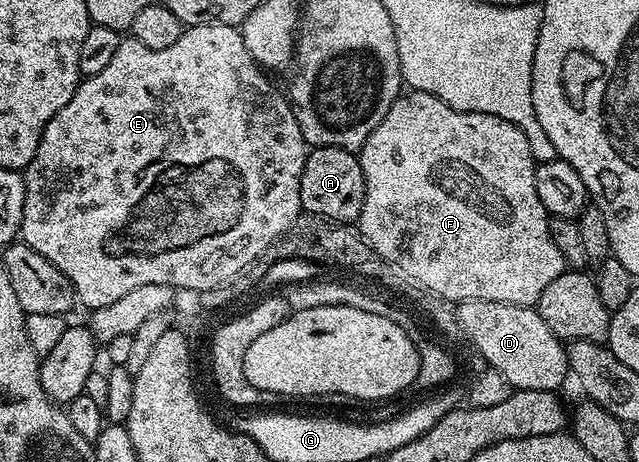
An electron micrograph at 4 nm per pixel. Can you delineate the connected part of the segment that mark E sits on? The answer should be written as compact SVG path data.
M191 24L183 27L180 34L180 42L175 42L172 46L167 46L164 50L148 50L148 46L144 46L144 42L133 38L123 38L120 46L116 46L116 54L112 57L112 62L108 62L108 66L104 66L104 70L100 70L100 74L92 74L85 77L79 83L78 88L72 94L72 98L59 112L54 115L52 122L48 122L48 126L44 126L44 134L40 138L40 146L36 146L36 154L32 158L32 162L24 170L24 179L26 181L26 193L24 194L24 218L22 219L22 230L20 233L21 243L27 244L32 250L36 250L36 254L44 254L44 258L48 258L48 262L52 262L52 266L56 266L56 270L60 270L60 274L64 274L70 280L70 285L74 287L74 294L79 305L83 304L86 310L95 308L103 308L118 299L124 298L124 294L136 290L136 286L152 286L153 284L163 284L175 290L187 288L192 294L199 294L208 290L210 287L216 286L222 282L224 278L231 277L236 270L247 265L252 259L256 258L273 239L282 232L292 227L299 213L302 212L302 203L300 202L300 178L304 174L304 162L308 145L304 134L300 134L300 126L294 117L294 110L290 106L289 99L285 95L282 96L276 89L270 85L270 80L266 76L267 73L252 58L252 54L248 54L248 46L244 46L244 38L238 28L232 26L212 26L211 24Z

